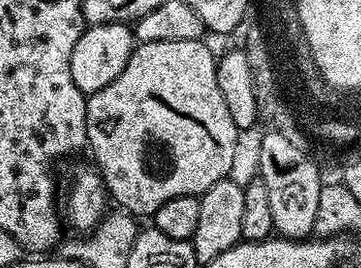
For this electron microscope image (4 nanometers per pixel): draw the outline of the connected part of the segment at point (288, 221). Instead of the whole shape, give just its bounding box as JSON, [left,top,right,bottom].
[258,132,322,241]

